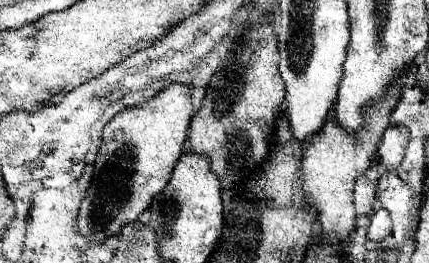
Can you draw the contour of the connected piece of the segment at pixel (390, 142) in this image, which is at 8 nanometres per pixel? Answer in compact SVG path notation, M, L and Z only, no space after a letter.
M389 126L379 144L379 158L381 158L379 162L387 170L397 168L403 160L407 142L409 142L409 130L405 126Z

